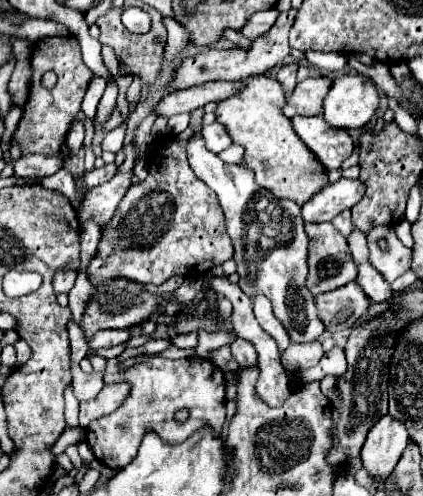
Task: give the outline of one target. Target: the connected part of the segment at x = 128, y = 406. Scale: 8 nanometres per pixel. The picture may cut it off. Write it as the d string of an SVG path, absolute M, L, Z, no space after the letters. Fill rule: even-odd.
M138 354L138 356L144 356L144 360L126 370L120 370L122 360L118 356L108 358L103 380L107 383L128 382L130 394L118 410L90 422L90 426L86 428L86 440L96 460L116 470L124 468L134 458L142 442L142 436L148 428L154 428L154 432L158 432L166 442L182 442L192 434L192 430L200 430L206 424L210 424L218 434L226 420L226 410L224 410L226 378L224 372L218 370L210 360L198 356L180 358L180 360L170 360L160 354ZM182 408L188 410L188 420L178 422L174 414ZM180 424L196 424L196 426L180 426Z

